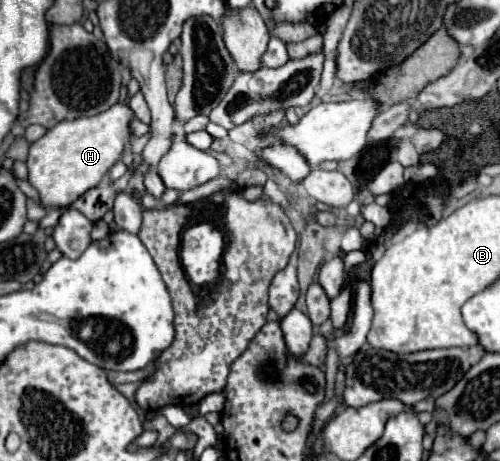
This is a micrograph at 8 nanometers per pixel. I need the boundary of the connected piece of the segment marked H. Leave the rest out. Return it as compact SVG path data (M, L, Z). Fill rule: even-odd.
M116 103L98 115L62 121L34 141L28 151L26 167L28 183L38 191L40 203L44 207L70 207L88 189L96 187L130 143L132 135L128 125L132 119L132 109L124 103Z

